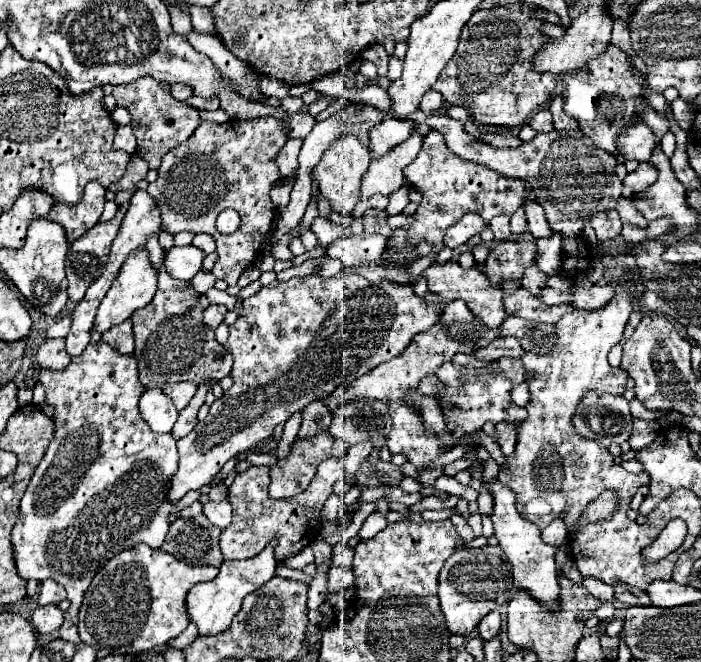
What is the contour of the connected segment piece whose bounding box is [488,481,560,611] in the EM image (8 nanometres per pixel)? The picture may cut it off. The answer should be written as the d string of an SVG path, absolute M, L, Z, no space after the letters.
M500 481L488 483L488 489L494 497L494 511L492 511L492 523L494 523L494 537L498 539L500 547L508 555L508 561L512 565L514 585L516 589L528 591L538 603L542 603L546 609L558 609L560 607L560 585L558 585L558 571L556 571L556 551L558 547L552 547L542 541L540 529L532 523L528 523L520 513L516 511L514 493L504 487Z

